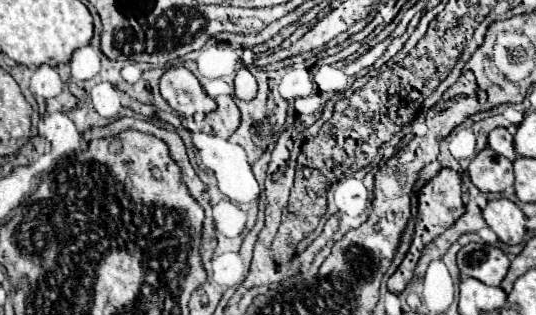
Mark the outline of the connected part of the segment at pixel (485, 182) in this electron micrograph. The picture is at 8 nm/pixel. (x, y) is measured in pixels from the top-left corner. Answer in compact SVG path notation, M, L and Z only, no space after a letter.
M485 147L469 163L467 175L481 193L503 193L513 185L513 163Z

